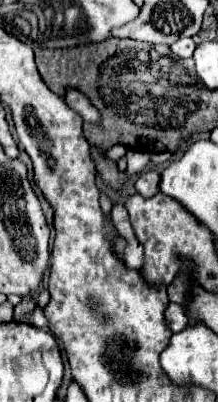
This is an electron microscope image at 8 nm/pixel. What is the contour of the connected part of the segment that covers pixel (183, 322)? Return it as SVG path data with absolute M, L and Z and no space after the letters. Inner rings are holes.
M169 303L167 305L165 321L167 321L167 325L169 325L169 329L173 333L179 333L179 331L183 331L189 325L189 317L187 317L187 313L183 317L183 313L185 313L185 309L181 305L177 305L177 303Z

